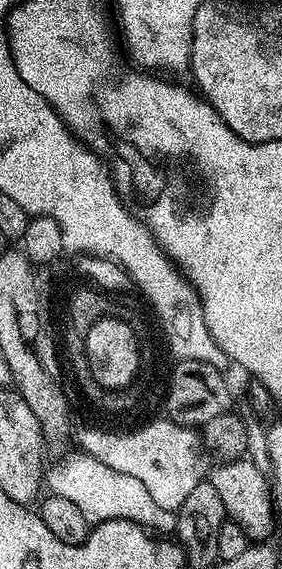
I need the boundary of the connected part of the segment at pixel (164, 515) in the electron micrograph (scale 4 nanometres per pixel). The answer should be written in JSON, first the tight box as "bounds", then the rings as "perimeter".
{"bounds":[45,452,176,535],"perimeter":[[[74,452],[64,461],[57,462],[52,469],[50,466],[46,470],[45,485],[50,495],[61,495],[61,499],[71,500],[85,514],[89,523],[131,521],[159,535],[170,534],[174,530],[176,510],[160,507],[136,477],[113,471],[113,467],[105,467],[105,463],[88,453]]]}

